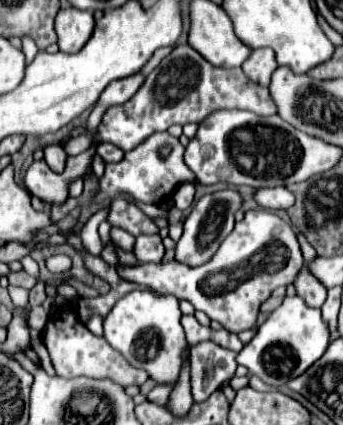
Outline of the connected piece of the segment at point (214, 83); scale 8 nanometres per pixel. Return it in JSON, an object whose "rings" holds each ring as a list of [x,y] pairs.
{"rings":[[[189,44],[175,46],[175,50],[147,76],[145,84],[131,100],[127,100],[121,106],[111,106],[103,114],[99,128],[95,130],[95,134],[89,136],[89,140],[79,140],[79,136],[75,136],[75,138],[69,138],[69,142],[63,148],[67,154],[75,156],[79,152],[89,150],[91,144],[111,142],[123,152],[129,152],[155,132],[165,132],[173,124],[183,126],[189,122],[201,122],[213,110],[223,110],[223,108],[249,110],[259,116],[277,114],[277,106],[269,90],[253,84],[241,68],[233,68],[233,70],[217,68],[217,66],[211,66]]]}

